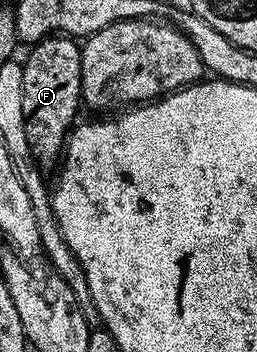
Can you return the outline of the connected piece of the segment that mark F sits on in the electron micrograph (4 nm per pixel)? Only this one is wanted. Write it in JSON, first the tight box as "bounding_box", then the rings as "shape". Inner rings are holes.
{"bounding_box":[22,36,82,169],"shape":[[[46,36],[35,43],[28,51],[29,55],[26,59],[22,60],[22,110],[23,119],[25,125],[25,137],[27,137],[27,143],[31,149],[31,156],[33,156],[37,165],[40,168],[47,169],[47,167],[54,167],[60,162],[62,155],[64,154],[64,149],[67,145],[68,136],[70,134],[71,128],[74,126],[76,120],[77,109],[81,107],[81,87],[82,87],[82,77],[81,77],[81,49],[80,44],[73,40],[70,36]]]}

